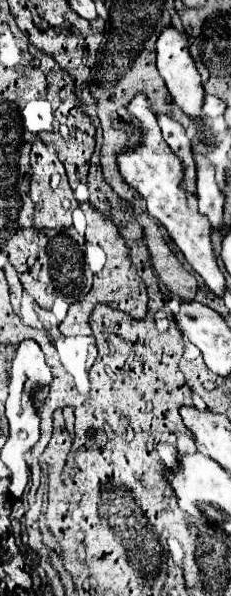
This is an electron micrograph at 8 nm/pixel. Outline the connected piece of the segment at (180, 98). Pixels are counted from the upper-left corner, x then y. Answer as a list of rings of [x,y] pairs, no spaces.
[[[167,27],[163,29],[163,33],[159,35],[157,43],[155,43],[155,51],[157,51],[157,69],[163,77],[163,81],[167,83],[167,89],[171,93],[171,97],[175,99],[175,103],[193,119],[199,117],[199,109],[203,105],[203,87],[201,87],[201,77],[195,69],[195,63],[189,55],[187,49],[187,35],[175,27]]]

